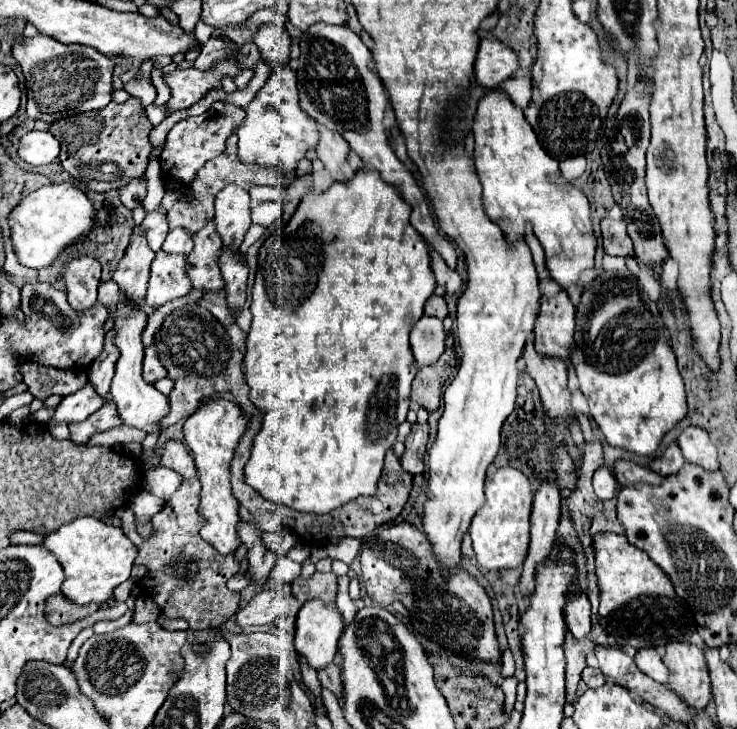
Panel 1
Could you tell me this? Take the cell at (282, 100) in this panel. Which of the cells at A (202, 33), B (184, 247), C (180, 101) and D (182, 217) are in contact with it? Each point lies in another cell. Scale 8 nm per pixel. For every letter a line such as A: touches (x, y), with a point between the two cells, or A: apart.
A: apart
B: apart
C: apart
D: touches (246, 162)

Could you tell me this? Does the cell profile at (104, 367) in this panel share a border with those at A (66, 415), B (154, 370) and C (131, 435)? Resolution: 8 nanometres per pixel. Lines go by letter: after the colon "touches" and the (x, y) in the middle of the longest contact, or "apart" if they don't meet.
A: touches (97, 392)
B: apart
C: apart

